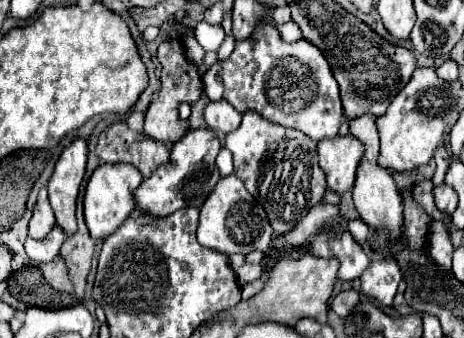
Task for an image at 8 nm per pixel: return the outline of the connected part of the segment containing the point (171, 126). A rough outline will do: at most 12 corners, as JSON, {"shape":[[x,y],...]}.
{"shape":[[180,41],[162,43],[162,87],[144,135],[176,143],[190,129],[178,103],[196,101],[202,79]]}

